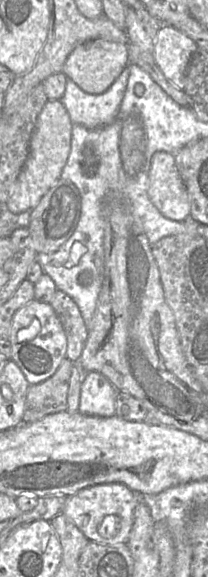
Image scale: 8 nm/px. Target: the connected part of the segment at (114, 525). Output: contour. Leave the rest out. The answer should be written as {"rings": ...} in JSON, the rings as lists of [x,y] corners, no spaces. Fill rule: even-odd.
{"rings":[[[109,483],[94,485],[66,497],[62,514],[73,523],[90,541],[99,545],[127,544],[134,524],[134,511],[138,494],[124,484]]]}

